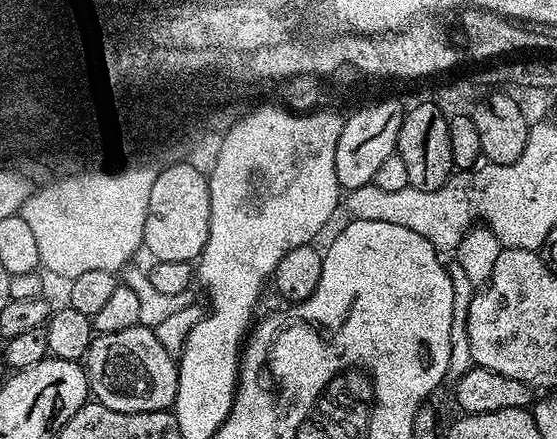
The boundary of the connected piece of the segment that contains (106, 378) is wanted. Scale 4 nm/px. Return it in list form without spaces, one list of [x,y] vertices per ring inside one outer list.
[[[136,325],[124,332],[98,334],[90,343],[90,352],[84,359],[86,377],[90,379],[90,393],[100,403],[116,412],[156,412],[170,410],[176,400],[178,363],[175,355],[168,353],[151,327]]]

